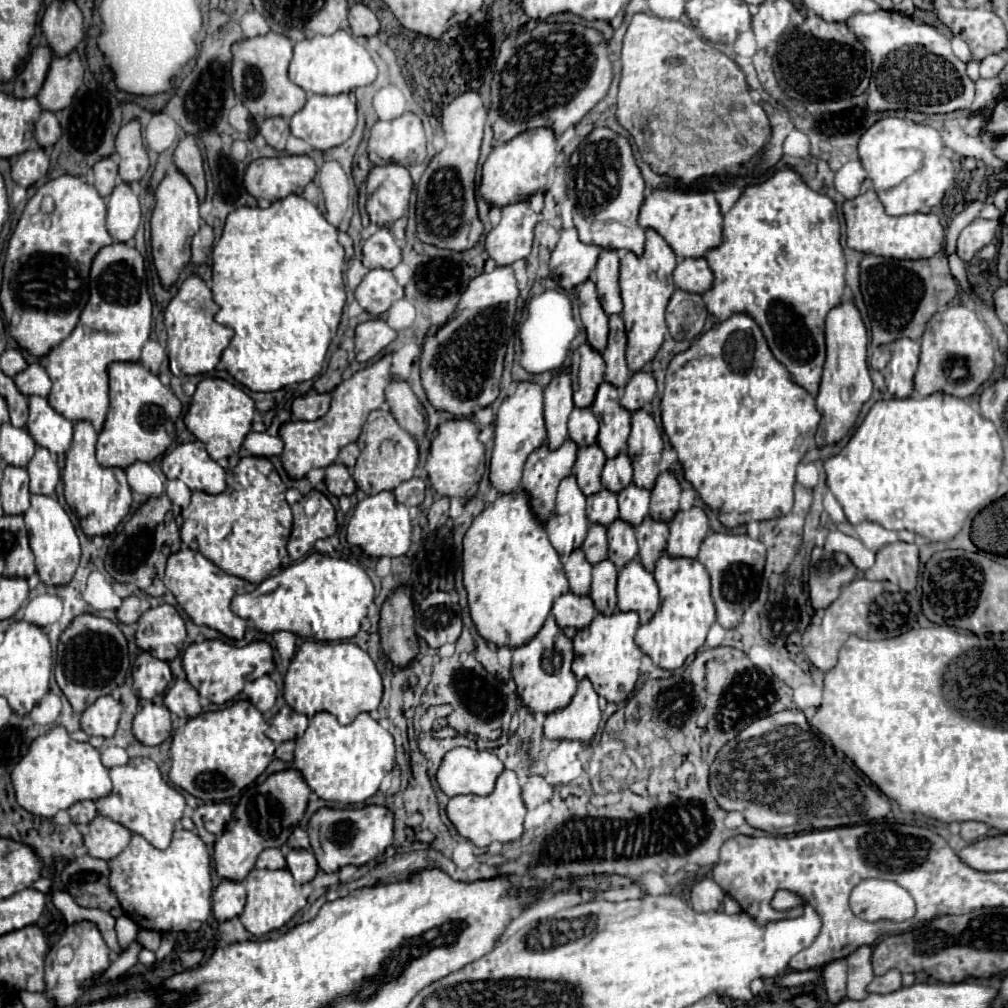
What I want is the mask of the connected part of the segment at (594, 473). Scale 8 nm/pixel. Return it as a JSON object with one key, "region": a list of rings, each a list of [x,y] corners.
{"region":[[[597,444],[579,450],[579,456],[577,456],[577,462],[573,468],[573,476],[575,476],[577,486],[581,488],[581,492],[585,496],[597,494],[603,490],[601,470],[603,470],[605,462],[607,462],[607,458]]]}

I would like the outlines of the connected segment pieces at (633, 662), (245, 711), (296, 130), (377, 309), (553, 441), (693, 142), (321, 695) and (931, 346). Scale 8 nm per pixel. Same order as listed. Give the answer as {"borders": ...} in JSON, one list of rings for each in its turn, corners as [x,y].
{"borders":[[[[615,612],[611,616],[599,614],[587,628],[579,630],[573,638],[573,674],[577,680],[587,678],[593,690],[607,702],[623,702],[631,696],[635,682],[639,678],[639,666],[643,652],[635,644],[635,632],[639,626],[639,616],[635,612]]],[[[249,700],[189,718],[173,732],[169,780],[203,802],[223,802],[237,796],[274,758],[275,744],[265,736],[265,730],[263,714]]],[[[313,94],[309,96],[307,104],[289,120],[291,132],[311,144],[315,150],[329,150],[333,146],[343,144],[349,140],[353,134],[353,128],[357,124],[357,110],[355,102],[349,98],[349,94],[335,94],[335,96],[323,96],[323,94]]],[[[369,270],[355,290],[361,308],[373,316],[381,316],[387,308],[403,298],[403,288],[393,278],[391,270]]],[[[561,372],[551,380],[551,384],[545,388],[545,426],[547,426],[547,446],[549,450],[557,450],[561,442],[567,438],[567,418],[571,414],[573,406],[573,392],[571,392],[571,378],[567,372]]],[[[635,14],[623,38],[623,72],[617,94],[617,122],[633,136],[641,158],[659,176],[671,176],[685,186],[699,178],[717,176],[725,182],[729,176],[749,176],[761,162],[761,152],[771,136],[771,124],[749,94],[745,72],[715,46],[703,42],[695,28],[679,20],[665,20],[653,14]]],[[[305,640],[291,660],[287,674],[283,696],[287,704],[307,718],[317,712],[329,712],[337,716],[341,724],[351,724],[357,714],[377,710],[383,694],[381,674],[375,668],[375,662],[369,658],[365,650],[351,642],[315,642]]],[[[963,304],[949,306],[933,314],[921,336],[921,356],[913,378],[913,392],[917,396],[929,396],[943,390],[947,394],[967,398],[975,394],[979,386],[991,376],[993,366],[995,346],[991,342],[987,324]]]]}

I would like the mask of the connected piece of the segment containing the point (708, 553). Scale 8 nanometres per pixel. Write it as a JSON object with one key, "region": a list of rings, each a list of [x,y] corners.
{"region":[[[711,534],[703,540],[697,560],[707,568],[711,576],[711,596],[717,610],[717,622],[731,630],[741,622],[743,612],[749,604],[759,596],[761,582],[763,582],[763,568],[765,568],[765,552],[767,548],[759,542],[749,538],[747,534]]]}

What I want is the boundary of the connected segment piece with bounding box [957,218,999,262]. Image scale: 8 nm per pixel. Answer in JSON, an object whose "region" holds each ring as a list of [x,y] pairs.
{"region":[[[975,218],[969,226],[963,228],[959,240],[957,240],[957,254],[969,262],[973,258],[973,254],[977,254],[983,246],[987,246],[997,232],[999,222],[997,220],[983,220],[983,218]]]}

